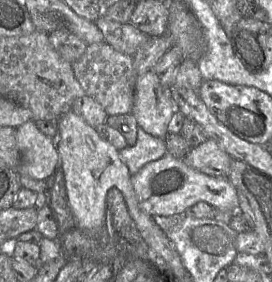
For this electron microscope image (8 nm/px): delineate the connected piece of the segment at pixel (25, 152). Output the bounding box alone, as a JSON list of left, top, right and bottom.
[16,121,59,181]

